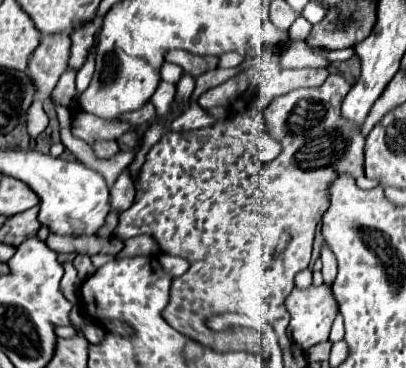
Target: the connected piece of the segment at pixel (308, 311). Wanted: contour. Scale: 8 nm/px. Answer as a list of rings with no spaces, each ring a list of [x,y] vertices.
[[[322,284],[308,290],[294,288],[286,298],[286,308],[290,312],[292,338],[302,350],[328,340],[338,312],[334,294],[328,286]]]

